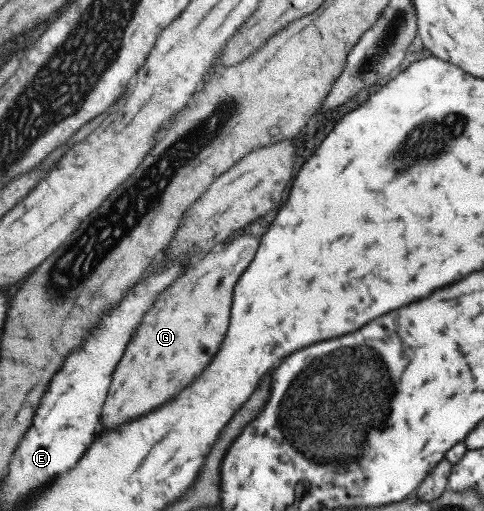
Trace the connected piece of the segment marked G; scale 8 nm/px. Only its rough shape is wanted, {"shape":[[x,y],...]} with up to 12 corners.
{"shape":[[259,235],[190,261],[112,372],[104,430],[208,366]]}

